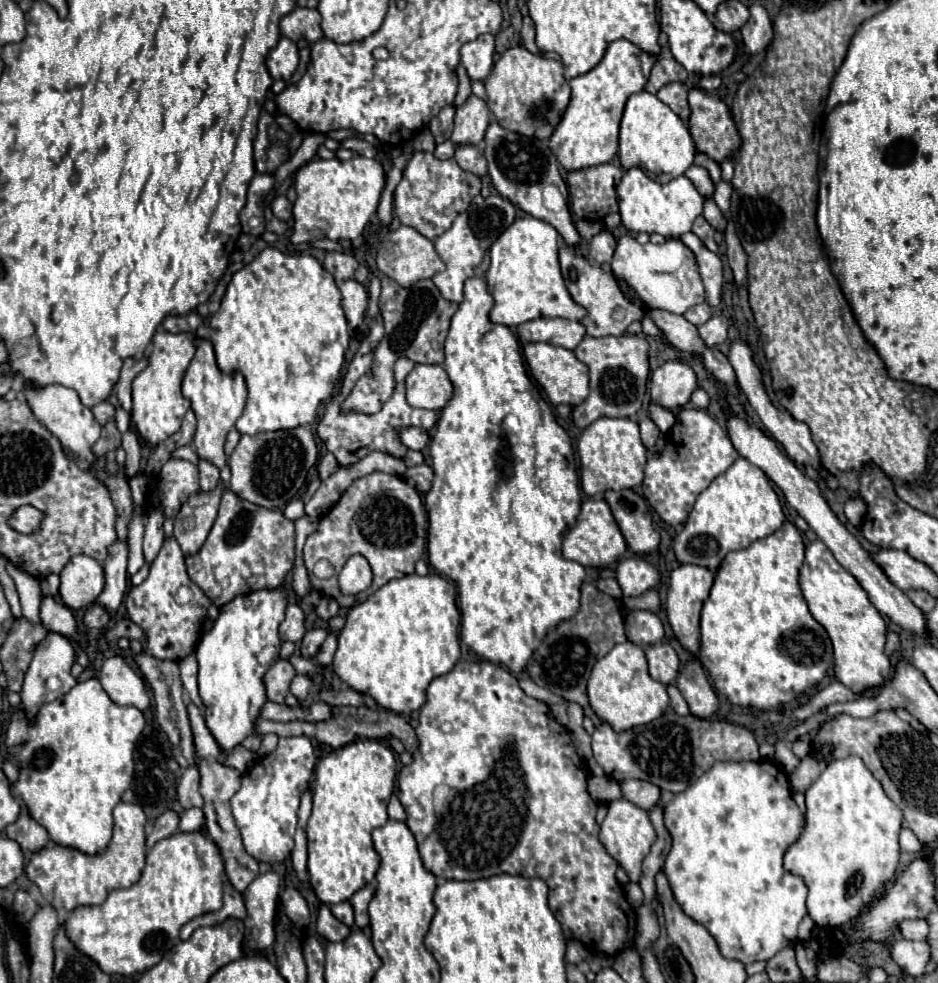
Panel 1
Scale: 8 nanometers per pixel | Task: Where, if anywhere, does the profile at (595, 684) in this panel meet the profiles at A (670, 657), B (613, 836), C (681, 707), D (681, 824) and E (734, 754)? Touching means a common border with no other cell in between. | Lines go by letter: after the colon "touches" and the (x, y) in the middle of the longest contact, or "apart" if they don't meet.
A: touches (648, 670)
B: apart
C: touches (668, 695)
D: apart
E: touches (633, 726)

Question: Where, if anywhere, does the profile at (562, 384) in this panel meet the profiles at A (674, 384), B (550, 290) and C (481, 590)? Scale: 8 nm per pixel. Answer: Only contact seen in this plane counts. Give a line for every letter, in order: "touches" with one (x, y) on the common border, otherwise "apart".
A: apart
B: apart
C: touches (525, 365)

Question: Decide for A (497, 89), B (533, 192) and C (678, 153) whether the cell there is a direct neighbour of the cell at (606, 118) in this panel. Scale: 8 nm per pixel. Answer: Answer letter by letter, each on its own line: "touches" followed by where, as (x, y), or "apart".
A: touches (564, 109)
B: touches (555, 156)
C: touches (621, 118)

